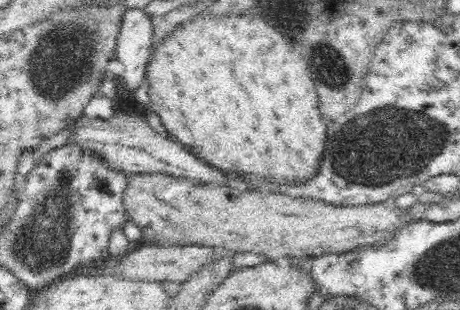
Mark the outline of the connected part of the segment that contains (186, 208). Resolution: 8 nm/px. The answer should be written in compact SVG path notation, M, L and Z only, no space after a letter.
M162 172L130 174L134 175L128 183L124 195L124 208L126 213L140 229L142 229L142 243L180 243L180 245L199 244L210 249L222 248L228 252L261 253L267 259L275 262L285 262L290 259L302 257L320 257L330 253L346 253L356 251L372 245L384 243L398 227L404 227L408 221L406 209L390 205L387 202L374 203L374 205L330 205L324 201L290 197L290 195L270 195L256 197L254 201L238 201L244 197L236 189L228 185L206 185L196 183L186 177L172 177Z

